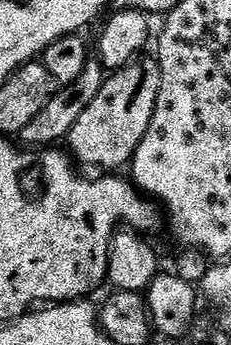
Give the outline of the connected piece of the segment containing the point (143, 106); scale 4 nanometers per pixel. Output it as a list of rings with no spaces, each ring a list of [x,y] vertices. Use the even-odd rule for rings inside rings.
[[[149,59],[146,65],[141,64],[124,65],[110,72],[99,95],[91,99],[83,115],[79,115],[79,123],[71,127],[67,138],[68,152],[78,166],[90,165],[97,169],[93,171],[121,171],[124,165],[126,168],[132,162],[139,143],[143,143],[143,135],[147,133],[157,102],[157,88],[161,86],[156,60]]]

